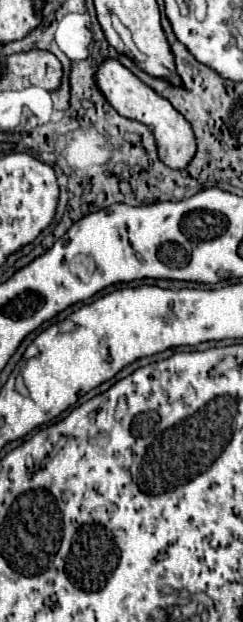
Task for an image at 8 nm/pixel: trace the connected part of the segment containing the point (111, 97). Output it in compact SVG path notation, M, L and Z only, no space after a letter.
M104 58L104 62L98 66L98 70L94 74L94 84L98 86L98 90L102 90L106 102L120 116L132 118L152 130L156 146L158 146L160 162L164 162L172 170L182 170L192 162L192 158L196 154L196 136L192 132L192 126L166 98L156 94L150 86L146 86L142 80L138 80L128 68L124 68L114 58Z

